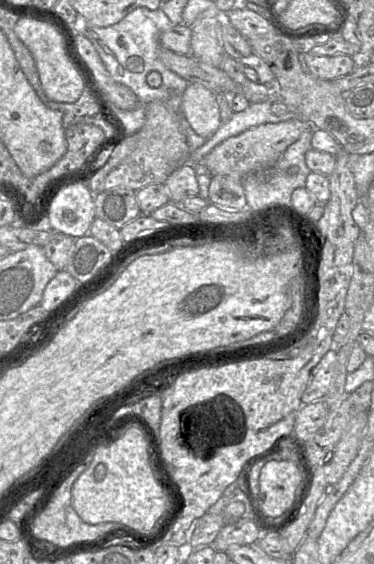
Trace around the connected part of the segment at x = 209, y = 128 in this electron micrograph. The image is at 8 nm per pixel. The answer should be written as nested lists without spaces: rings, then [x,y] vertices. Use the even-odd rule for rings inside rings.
[[[188,82],[182,94],[181,115],[203,138],[210,138],[222,125],[216,92],[203,84]]]

